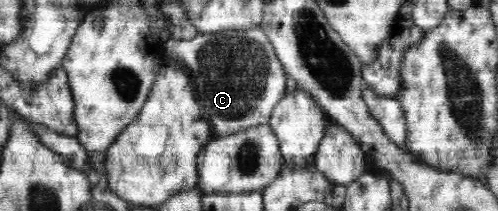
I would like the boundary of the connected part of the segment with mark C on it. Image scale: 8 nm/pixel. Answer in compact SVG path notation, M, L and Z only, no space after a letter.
M261 25L248 29L229 29L219 33L199 33L193 38L179 40L173 58L189 72L193 82L193 94L199 102L201 117L211 126L211 139L238 133L251 126L268 124L275 105L286 94L287 74L275 49Z

